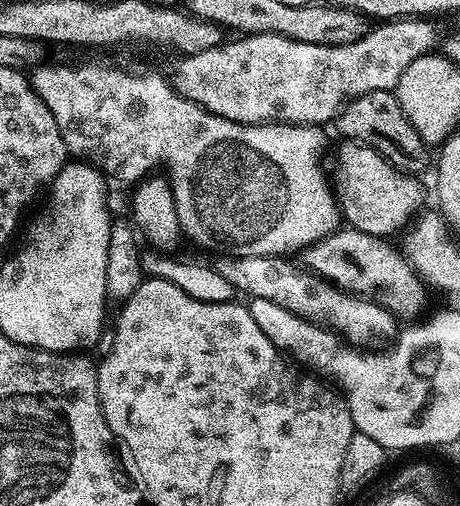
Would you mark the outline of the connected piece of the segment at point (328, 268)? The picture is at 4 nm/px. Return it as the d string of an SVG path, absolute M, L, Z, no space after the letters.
M342 226L330 232L324 239L311 244L301 253L300 260L305 267L343 291L376 300L394 313L395 317L414 322L427 311L428 284L415 271L410 260L399 249L397 252L390 243L389 239Z

